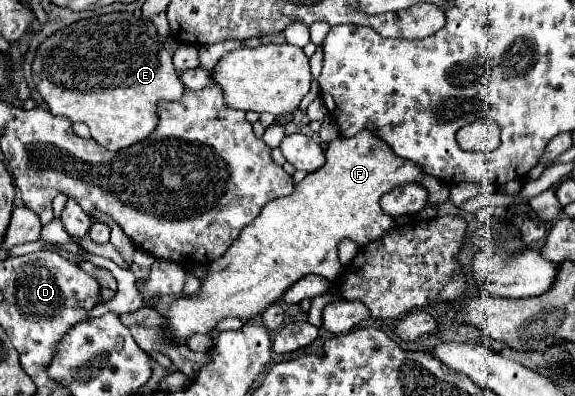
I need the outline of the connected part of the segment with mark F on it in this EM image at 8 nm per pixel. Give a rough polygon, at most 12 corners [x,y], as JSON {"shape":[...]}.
{"shape":[[376,135],[270,201],[172,303],[186,343],[252,321],[304,275],[336,281],[338,241],[394,223],[380,195],[424,171]]}

